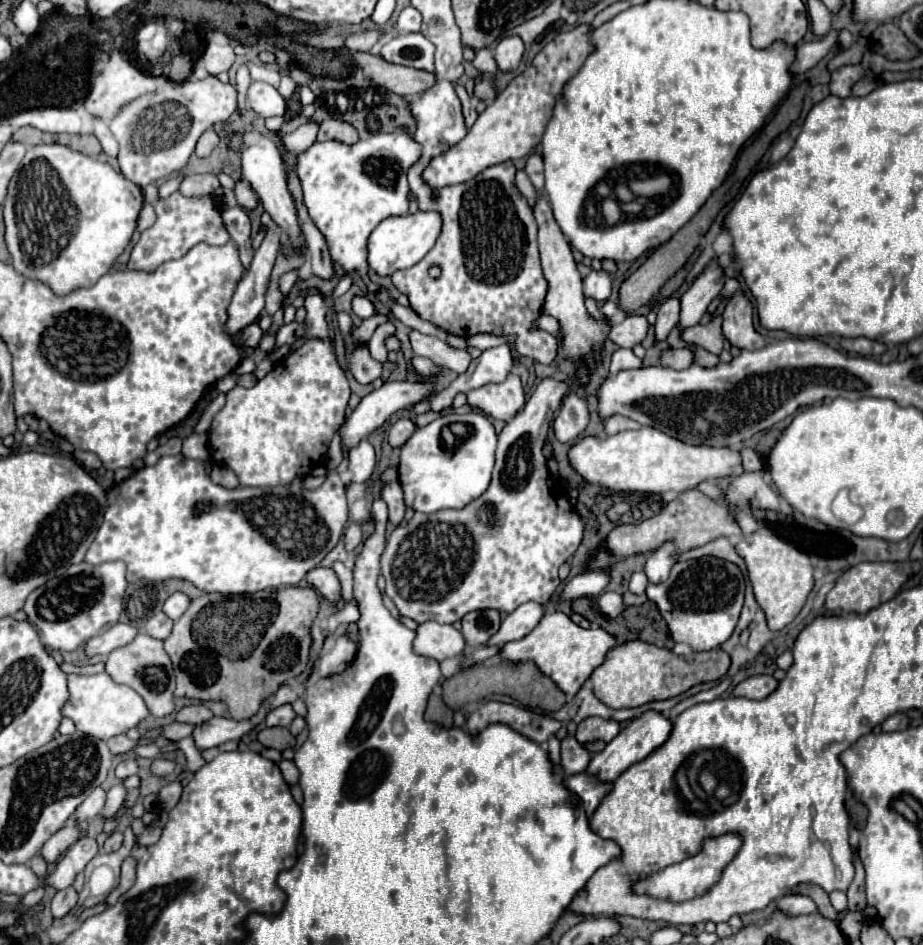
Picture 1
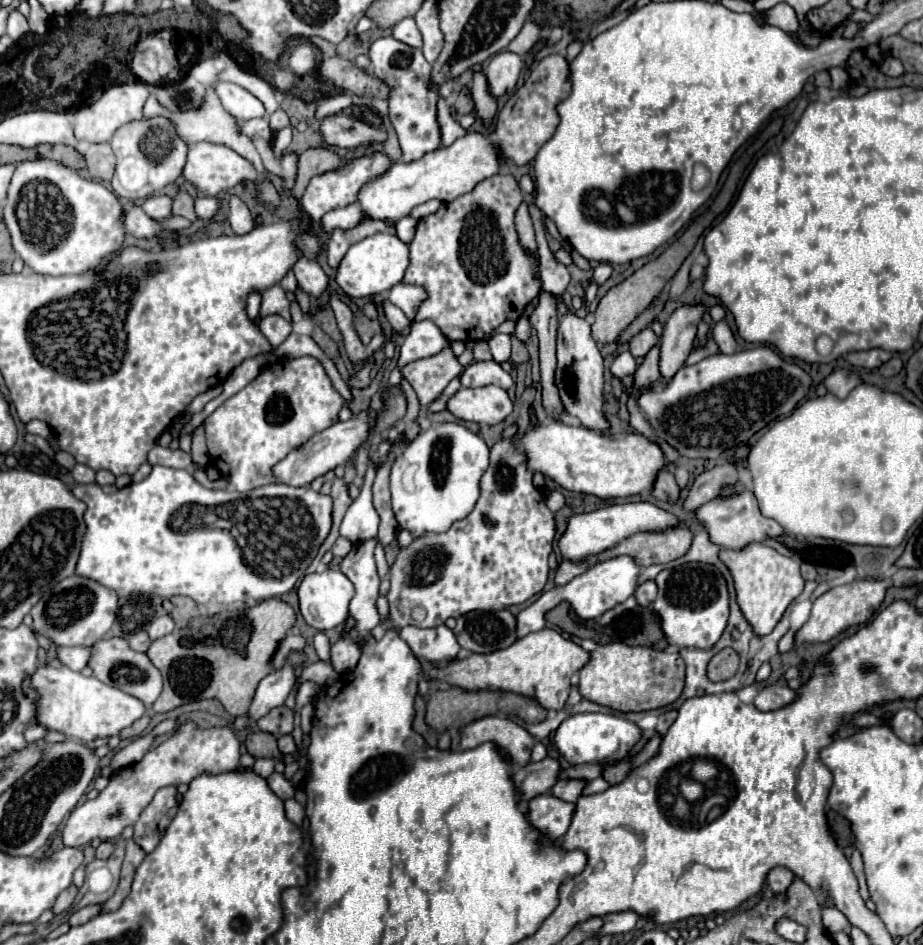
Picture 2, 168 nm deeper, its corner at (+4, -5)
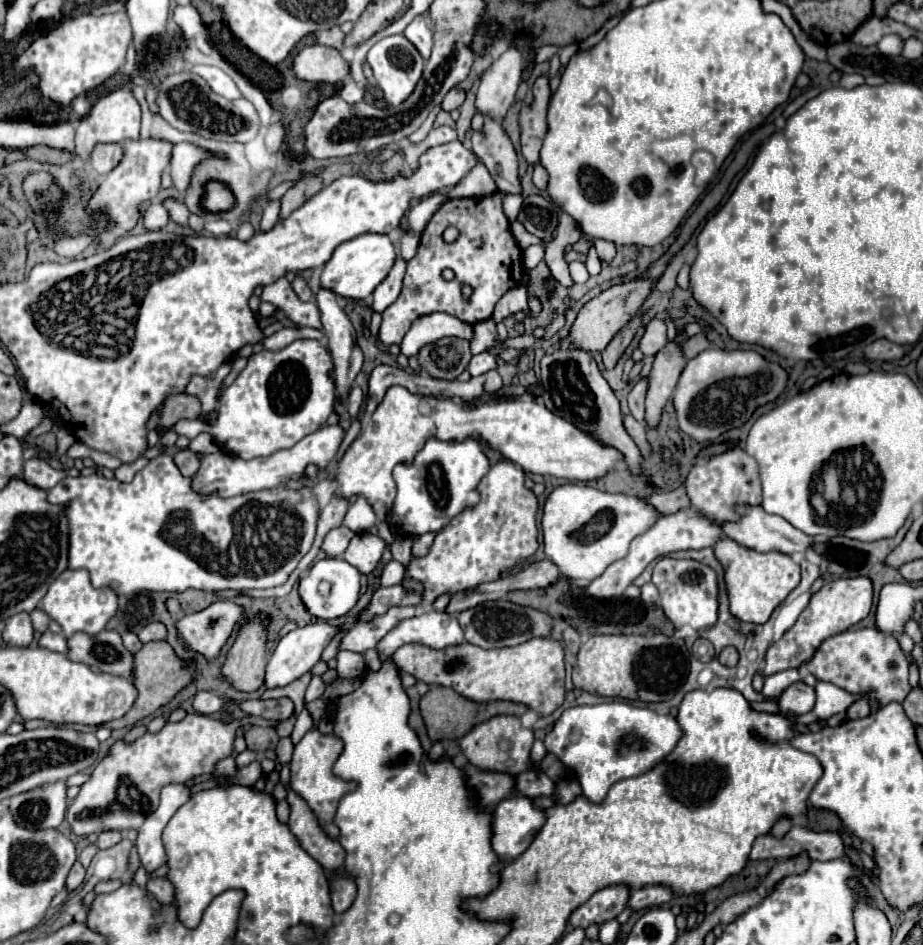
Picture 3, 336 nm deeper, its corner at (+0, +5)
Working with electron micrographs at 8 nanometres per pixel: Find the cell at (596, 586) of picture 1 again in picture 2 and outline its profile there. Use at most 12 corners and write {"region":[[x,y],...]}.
{"region":[[632,556],[594,564],[566,586],[544,592],[518,614],[518,636],[546,626],[562,600],[598,618],[634,594]]}

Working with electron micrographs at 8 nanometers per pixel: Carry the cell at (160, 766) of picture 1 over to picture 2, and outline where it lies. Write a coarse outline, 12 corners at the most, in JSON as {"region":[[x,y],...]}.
{"region":[[180,724],[72,810],[64,846],[114,840],[160,788],[238,768],[228,726]]}

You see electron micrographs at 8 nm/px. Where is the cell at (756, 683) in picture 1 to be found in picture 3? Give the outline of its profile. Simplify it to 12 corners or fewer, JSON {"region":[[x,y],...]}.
{"region":[[804,682],[788,686],[778,696],[780,712],[806,714],[816,692]]}

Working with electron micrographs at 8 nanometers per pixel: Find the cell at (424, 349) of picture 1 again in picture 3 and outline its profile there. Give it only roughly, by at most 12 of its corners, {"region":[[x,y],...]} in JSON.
{"region":[[398,258],[372,294],[372,310],[384,312],[402,292],[406,262]]}

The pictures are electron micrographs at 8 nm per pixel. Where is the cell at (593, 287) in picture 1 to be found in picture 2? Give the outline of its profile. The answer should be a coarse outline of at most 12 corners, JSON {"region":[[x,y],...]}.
{"region":[[606,262],[594,268],[594,282],[604,284],[612,274]]}

